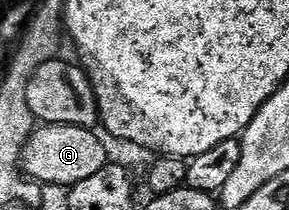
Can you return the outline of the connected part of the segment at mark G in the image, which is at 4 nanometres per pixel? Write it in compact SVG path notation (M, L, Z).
M45 124L37 127L24 141L23 175L41 186L57 184L61 190L67 190L82 182L82 178L90 178L90 174L102 170L102 166L110 160L103 142L95 134L91 128L79 128L74 125Z

